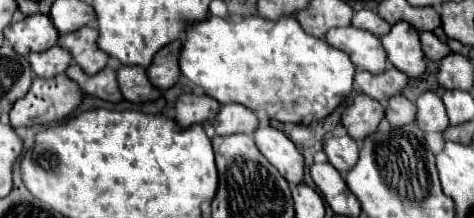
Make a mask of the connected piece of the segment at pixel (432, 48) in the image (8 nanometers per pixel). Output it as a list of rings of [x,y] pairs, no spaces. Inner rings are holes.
[[[421,31],[421,33],[419,33],[419,37],[421,37],[423,53],[425,53],[425,57],[429,57],[431,61],[439,61],[441,57],[445,57],[445,55],[449,53],[447,43],[439,41],[431,31]]]

